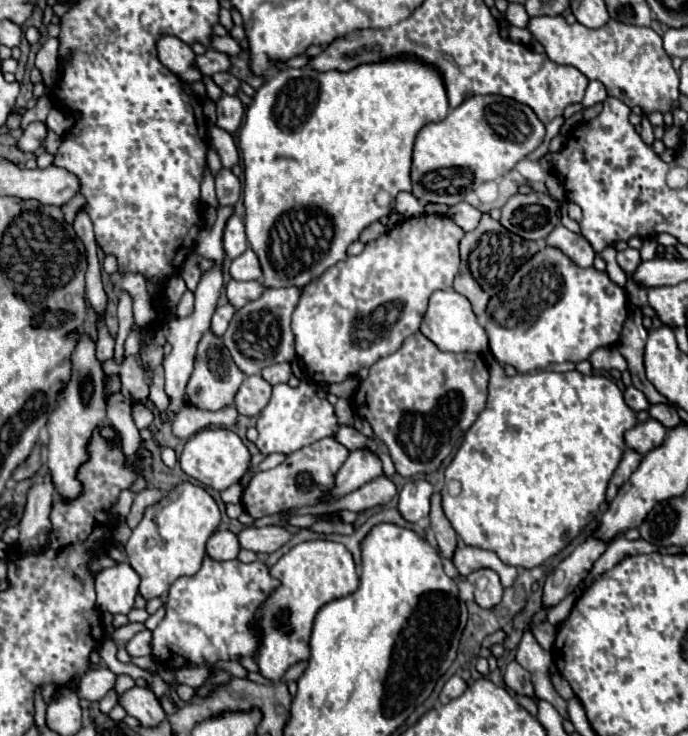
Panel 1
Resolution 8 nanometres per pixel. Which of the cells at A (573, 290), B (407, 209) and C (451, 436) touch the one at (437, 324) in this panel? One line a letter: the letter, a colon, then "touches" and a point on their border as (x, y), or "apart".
A: touches (485, 332)
B: apart
C: touches (444, 350)

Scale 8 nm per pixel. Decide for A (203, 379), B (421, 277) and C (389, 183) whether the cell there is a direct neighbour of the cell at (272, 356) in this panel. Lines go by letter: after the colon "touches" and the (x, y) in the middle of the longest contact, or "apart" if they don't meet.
A: touches (232, 358)
B: touches (290, 325)
C: touches (283, 287)

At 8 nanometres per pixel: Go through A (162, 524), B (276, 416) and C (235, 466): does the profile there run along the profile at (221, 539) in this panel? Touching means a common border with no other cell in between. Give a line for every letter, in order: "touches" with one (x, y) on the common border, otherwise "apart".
A: touches (207, 541)
B: apart
C: apart

